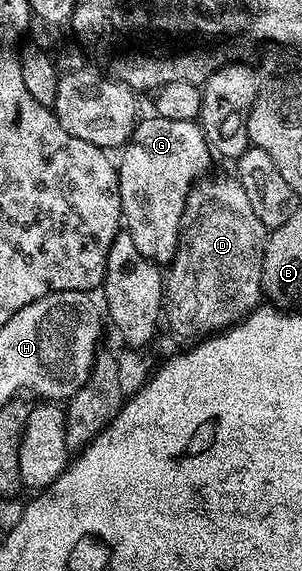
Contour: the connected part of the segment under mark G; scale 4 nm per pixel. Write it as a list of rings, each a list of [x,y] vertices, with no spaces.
[[[156,116],[142,117],[133,129],[133,137],[120,151],[121,162],[116,163],[121,197],[121,217],[124,229],[135,240],[135,248],[158,264],[172,262],[181,231],[181,212],[187,204],[189,189],[206,173],[205,161],[211,155],[211,147],[205,134],[196,121],[167,120]]]

